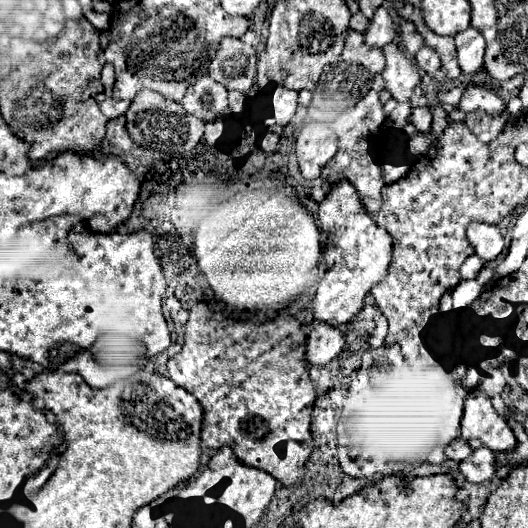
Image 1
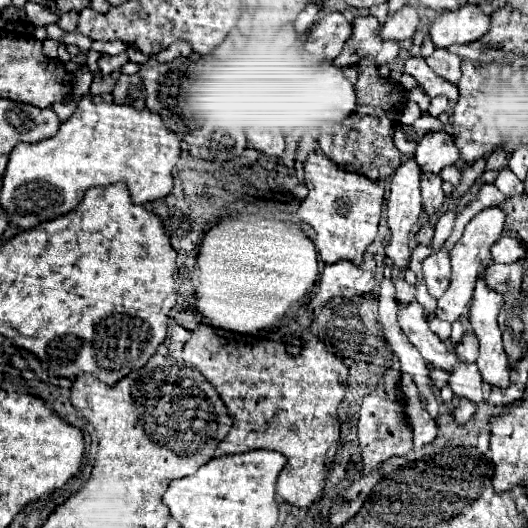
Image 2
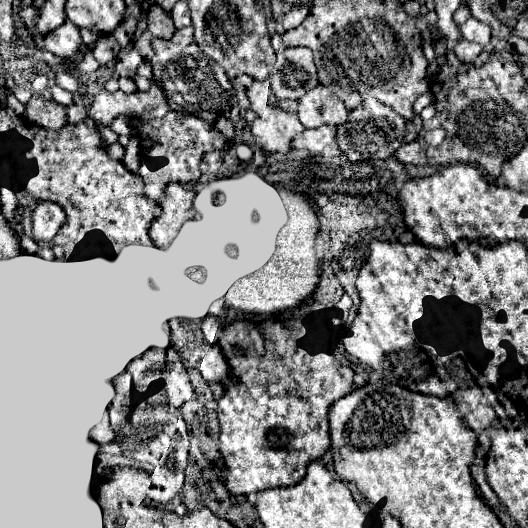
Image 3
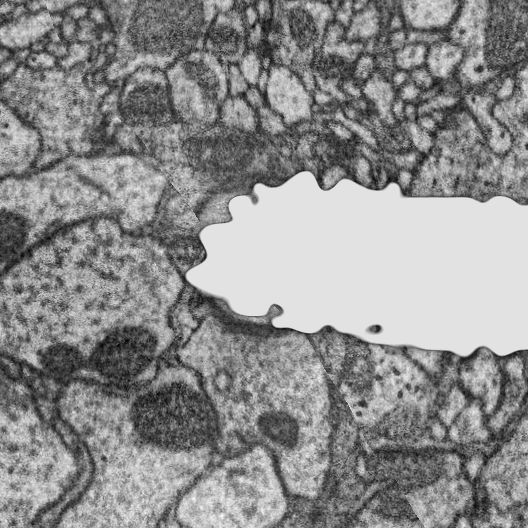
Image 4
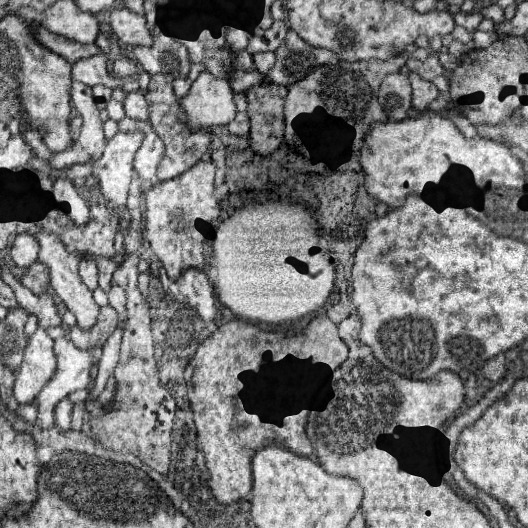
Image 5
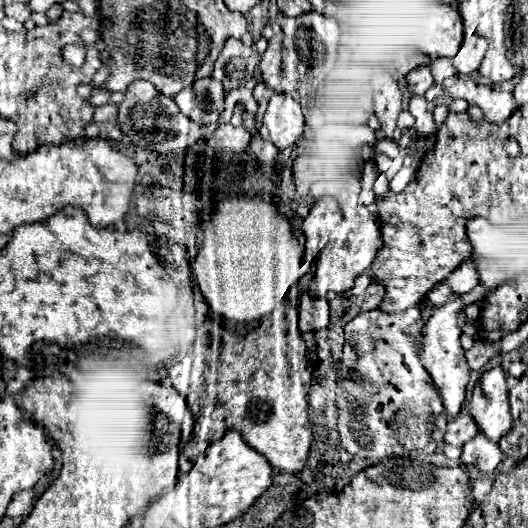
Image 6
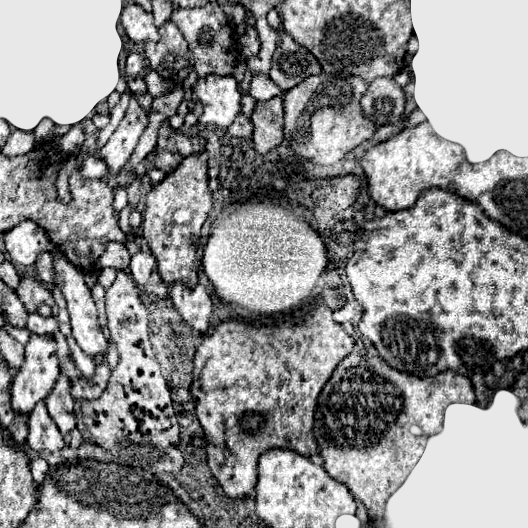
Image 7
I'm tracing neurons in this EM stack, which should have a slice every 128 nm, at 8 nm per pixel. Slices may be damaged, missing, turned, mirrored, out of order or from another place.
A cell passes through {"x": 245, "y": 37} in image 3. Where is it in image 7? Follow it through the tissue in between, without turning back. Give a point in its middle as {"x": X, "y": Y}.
{"x": 210, "y": 35}

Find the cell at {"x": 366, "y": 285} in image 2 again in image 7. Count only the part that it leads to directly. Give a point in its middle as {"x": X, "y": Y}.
{"x": 194, "y": 306}

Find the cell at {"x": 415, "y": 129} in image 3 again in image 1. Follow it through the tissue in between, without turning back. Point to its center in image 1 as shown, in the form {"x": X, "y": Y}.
{"x": 114, "y": 108}

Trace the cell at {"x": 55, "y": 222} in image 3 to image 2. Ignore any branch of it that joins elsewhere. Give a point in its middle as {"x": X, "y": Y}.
{"x": 507, "y": 250}

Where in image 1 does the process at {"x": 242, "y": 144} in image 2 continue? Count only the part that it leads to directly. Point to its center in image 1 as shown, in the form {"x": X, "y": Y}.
{"x": 206, "y": 100}

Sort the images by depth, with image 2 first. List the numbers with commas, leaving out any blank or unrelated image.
2, 5, 7, 4, 6, 1, 3

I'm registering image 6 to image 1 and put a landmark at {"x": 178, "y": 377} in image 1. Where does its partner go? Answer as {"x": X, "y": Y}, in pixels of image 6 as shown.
{"x": 175, "y": 389}

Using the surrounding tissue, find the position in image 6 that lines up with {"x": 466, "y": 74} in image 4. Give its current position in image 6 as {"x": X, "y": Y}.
{"x": 484, "y": 79}

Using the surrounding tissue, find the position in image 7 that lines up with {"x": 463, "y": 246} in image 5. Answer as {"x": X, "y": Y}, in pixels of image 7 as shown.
{"x": 464, "y": 238}

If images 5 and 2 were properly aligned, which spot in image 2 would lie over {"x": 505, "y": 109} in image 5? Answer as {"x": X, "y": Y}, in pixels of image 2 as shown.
{"x": 22, "y": 109}

